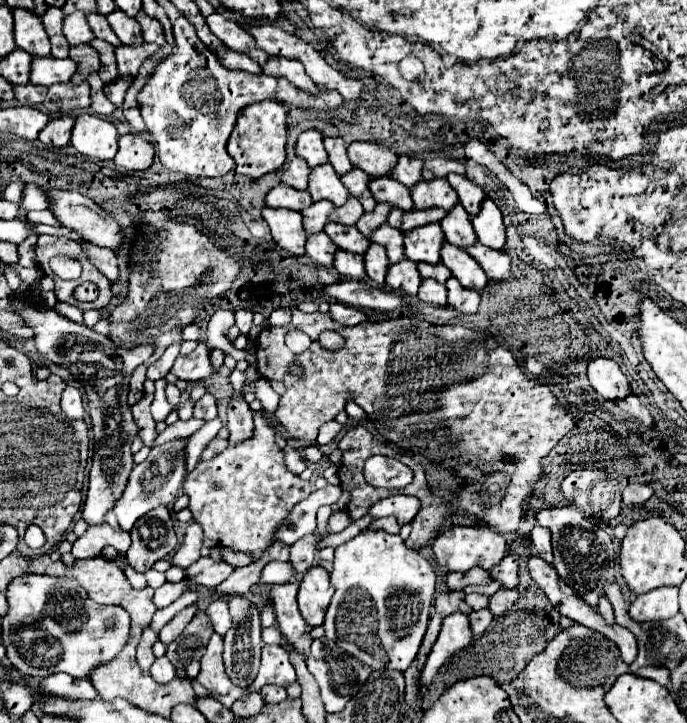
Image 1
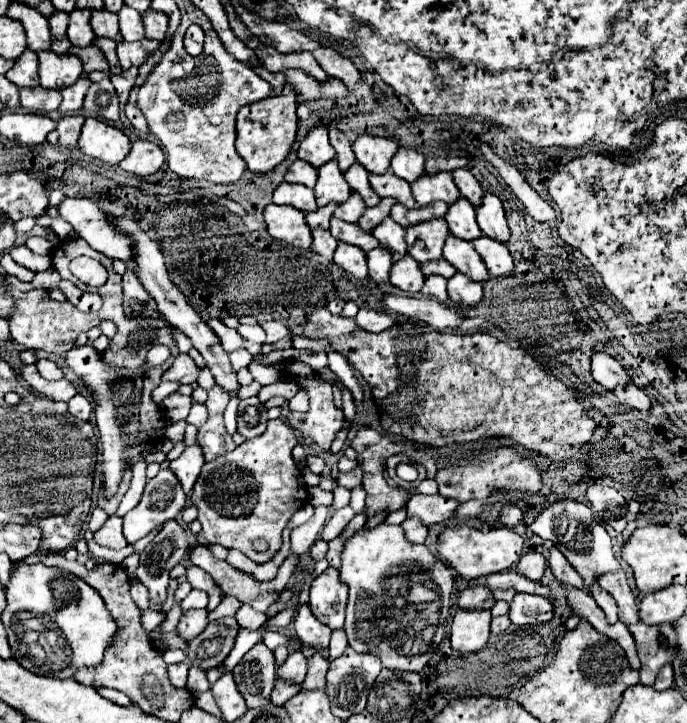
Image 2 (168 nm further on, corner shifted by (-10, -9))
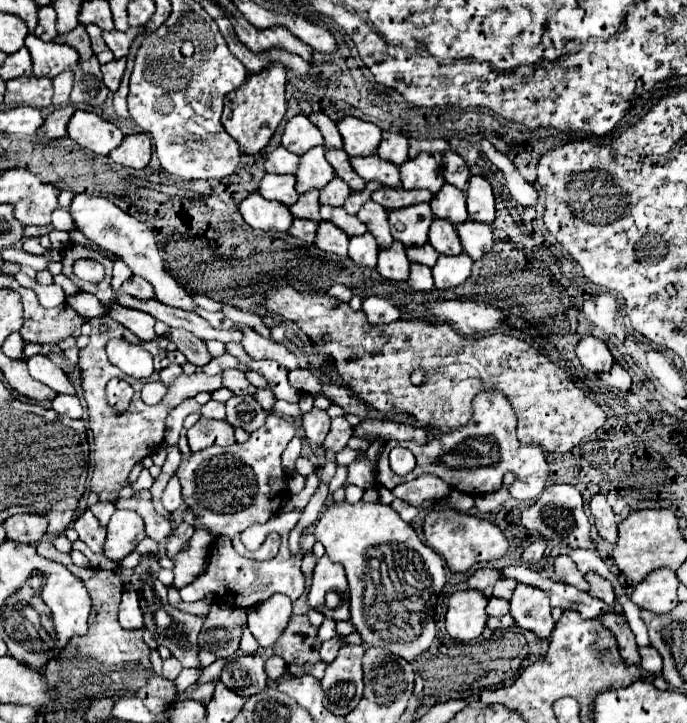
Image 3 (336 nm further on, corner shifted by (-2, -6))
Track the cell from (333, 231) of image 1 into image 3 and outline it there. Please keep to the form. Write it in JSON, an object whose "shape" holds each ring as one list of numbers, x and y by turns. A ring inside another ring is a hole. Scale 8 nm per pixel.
{"shape":[[320,206,320,216,322,220,336,224,350,238,352,236,362,236,366,232,366,226,356,216,350,216,344,208,336,210,336,208,330,208,330,206]]}

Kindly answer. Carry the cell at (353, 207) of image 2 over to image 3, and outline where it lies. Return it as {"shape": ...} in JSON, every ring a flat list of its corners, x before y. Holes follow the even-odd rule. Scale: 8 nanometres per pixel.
{"shape":[[334,178,326,186,326,190,320,190,320,204,328,204,328,206,340,208,340,206,344,206,348,196,350,196,348,184,344,180,340,180,340,178]]}

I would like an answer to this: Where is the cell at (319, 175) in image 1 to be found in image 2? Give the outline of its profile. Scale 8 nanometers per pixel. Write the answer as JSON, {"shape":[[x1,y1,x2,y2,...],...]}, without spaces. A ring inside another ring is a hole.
{"shape":[[332,159,332,161,324,163,322,167,318,167,318,183,314,187,314,193,316,193,318,207,324,207,330,201,344,203,350,197,352,189,346,183,336,159]]}

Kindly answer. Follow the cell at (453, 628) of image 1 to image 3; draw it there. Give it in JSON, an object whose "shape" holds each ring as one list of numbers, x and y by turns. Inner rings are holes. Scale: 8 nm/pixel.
{"shape":[[462,590,450,598,446,630,452,640,470,642,482,634,488,620,488,614,484,612,486,602,488,600,476,590]]}

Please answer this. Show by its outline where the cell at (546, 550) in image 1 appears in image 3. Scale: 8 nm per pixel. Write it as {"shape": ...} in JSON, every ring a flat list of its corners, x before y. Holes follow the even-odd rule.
{"shape":[[558,554,554,558,554,572,560,582,566,582,580,590,588,590,584,574,580,570,576,570,576,564,572,562,572,558,568,558,568,554]]}

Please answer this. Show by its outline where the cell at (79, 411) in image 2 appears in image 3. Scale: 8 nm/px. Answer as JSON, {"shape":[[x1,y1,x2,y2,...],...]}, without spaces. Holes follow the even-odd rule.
{"shape":[[58,394,52,400,52,408,58,414,66,414,70,418,82,418,82,404,76,394]]}

